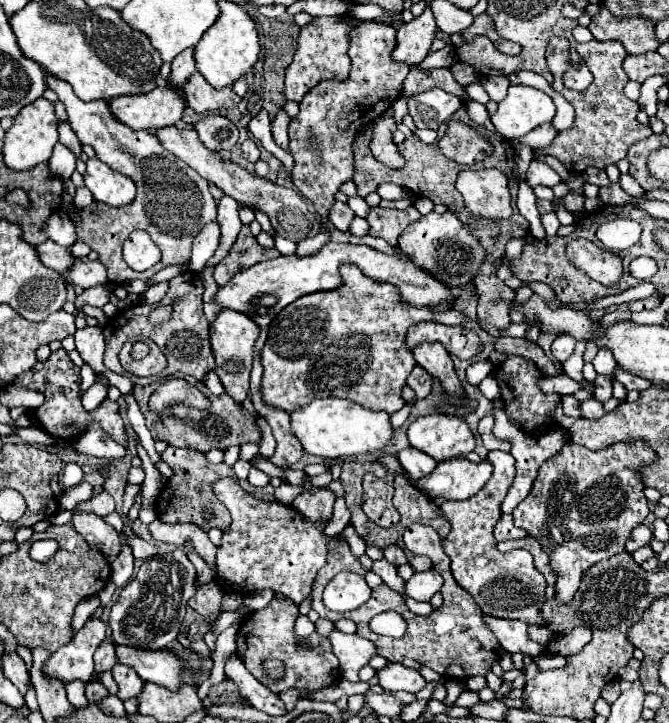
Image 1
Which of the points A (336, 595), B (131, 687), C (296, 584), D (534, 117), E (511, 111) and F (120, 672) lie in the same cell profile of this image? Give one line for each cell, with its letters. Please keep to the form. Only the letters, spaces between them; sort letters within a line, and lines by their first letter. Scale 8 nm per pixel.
A
B F
C
D E

